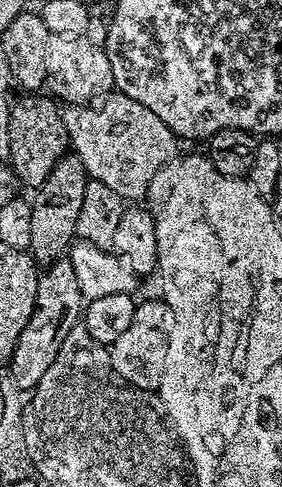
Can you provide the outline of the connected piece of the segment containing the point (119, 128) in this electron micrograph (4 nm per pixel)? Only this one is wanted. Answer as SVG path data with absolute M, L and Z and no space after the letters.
M113 90L107 101L109 104L76 105L75 118L64 117L63 123L70 147L85 165L88 177L108 185L123 199L135 202L148 195L150 183L178 157L179 140L159 116L132 97Z

